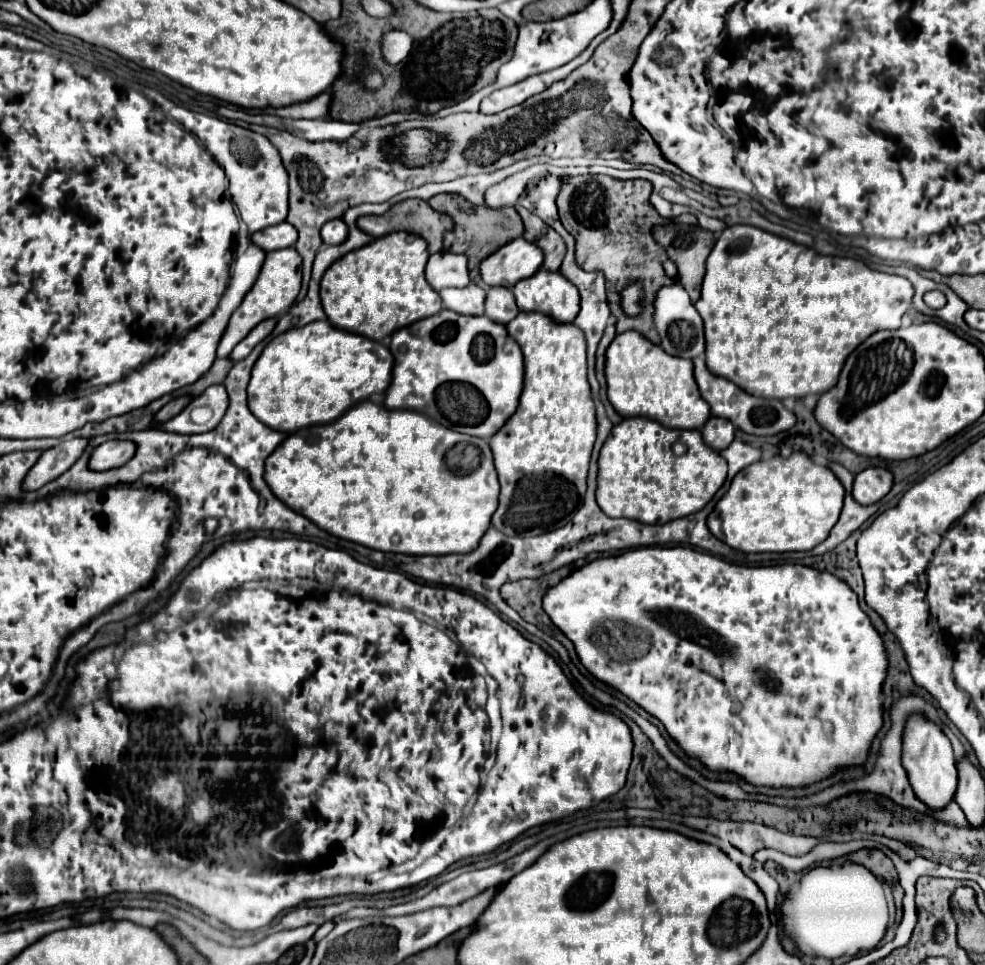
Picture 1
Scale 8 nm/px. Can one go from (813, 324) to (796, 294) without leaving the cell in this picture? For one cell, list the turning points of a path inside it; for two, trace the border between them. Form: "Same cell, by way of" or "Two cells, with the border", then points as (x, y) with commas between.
Same cell, by way of (803, 314)

